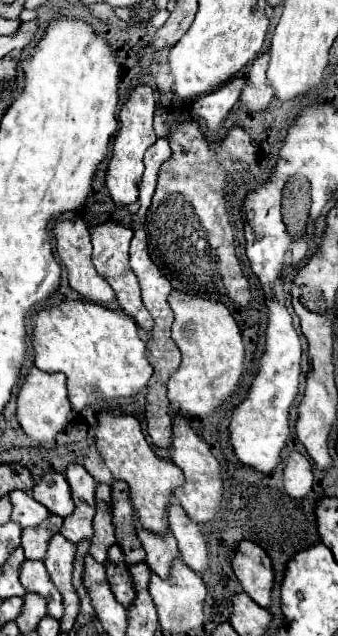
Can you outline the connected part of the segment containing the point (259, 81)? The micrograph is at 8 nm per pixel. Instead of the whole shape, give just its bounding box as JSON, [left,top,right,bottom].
[241,52,273,114]

